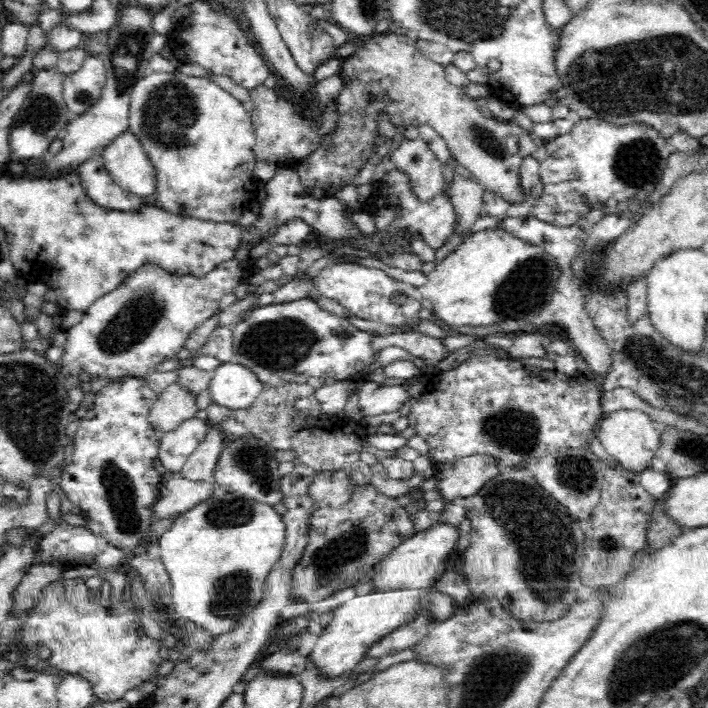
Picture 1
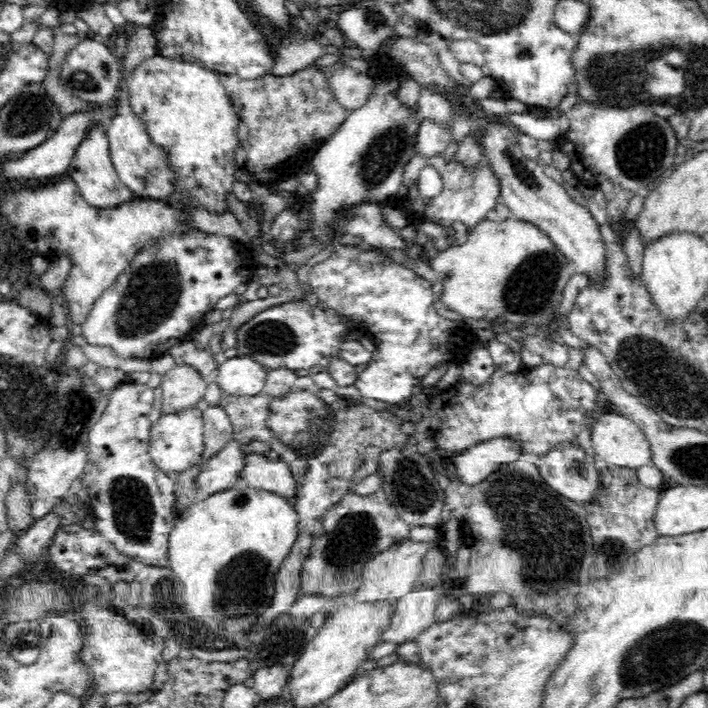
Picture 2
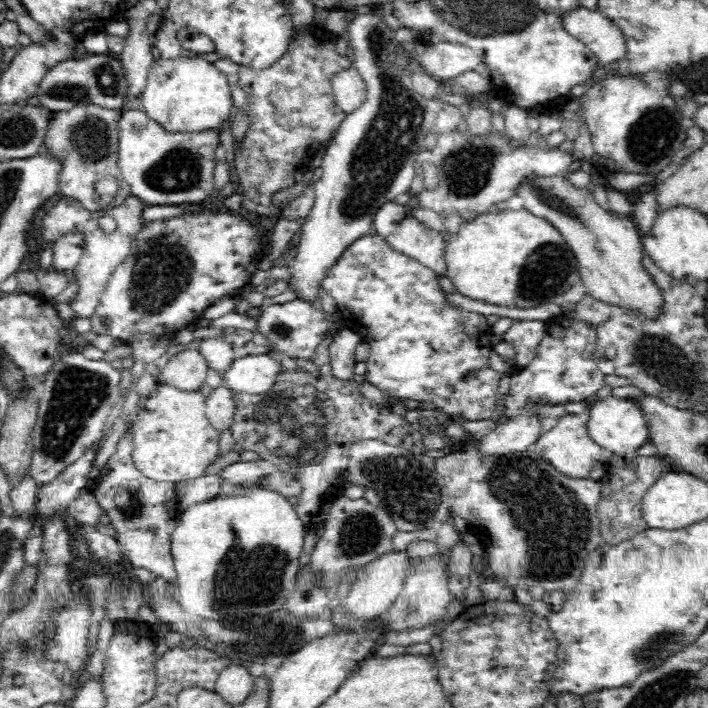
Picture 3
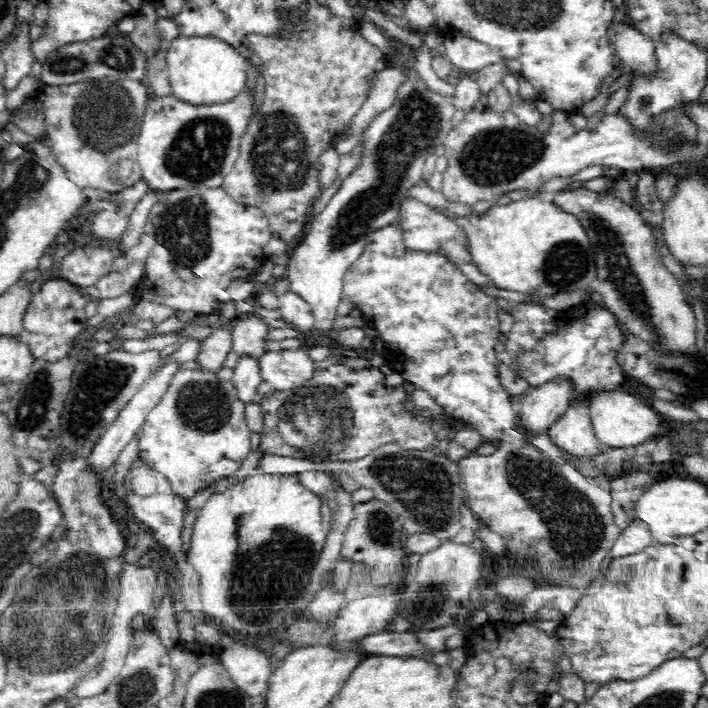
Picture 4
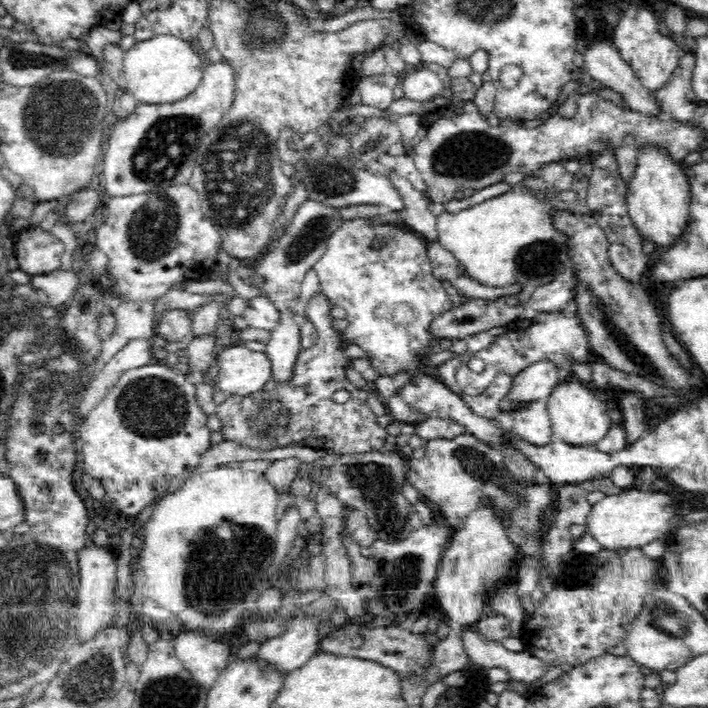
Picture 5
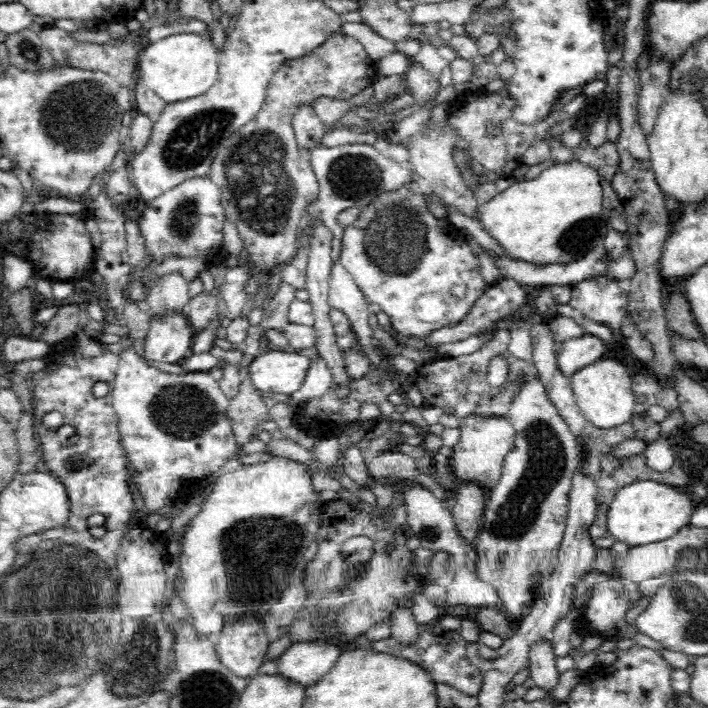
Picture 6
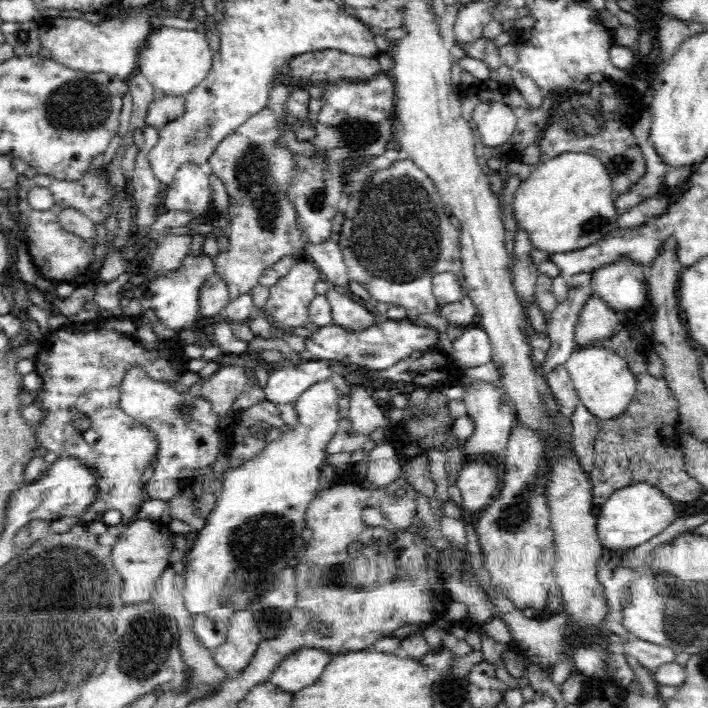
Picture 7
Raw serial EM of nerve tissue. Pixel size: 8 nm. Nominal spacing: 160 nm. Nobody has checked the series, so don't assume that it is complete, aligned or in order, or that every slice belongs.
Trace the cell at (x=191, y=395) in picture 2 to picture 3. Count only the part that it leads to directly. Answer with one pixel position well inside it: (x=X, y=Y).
(x=187, y=371)

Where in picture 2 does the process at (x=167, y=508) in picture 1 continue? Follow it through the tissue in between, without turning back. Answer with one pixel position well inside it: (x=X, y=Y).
(x=223, y=472)

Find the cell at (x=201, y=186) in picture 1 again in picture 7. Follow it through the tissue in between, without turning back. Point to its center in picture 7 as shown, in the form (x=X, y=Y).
(x=175, y=61)

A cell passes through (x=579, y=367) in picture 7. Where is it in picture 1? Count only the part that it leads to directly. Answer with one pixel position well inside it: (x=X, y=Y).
(x=628, y=435)

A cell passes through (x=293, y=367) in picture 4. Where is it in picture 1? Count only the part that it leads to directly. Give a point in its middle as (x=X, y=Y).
(x=234, y=387)

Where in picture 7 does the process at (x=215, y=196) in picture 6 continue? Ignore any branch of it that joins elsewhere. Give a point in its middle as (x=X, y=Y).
(x=192, y=190)

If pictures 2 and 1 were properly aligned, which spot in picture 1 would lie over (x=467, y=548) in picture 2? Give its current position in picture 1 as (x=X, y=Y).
(x=470, y=545)

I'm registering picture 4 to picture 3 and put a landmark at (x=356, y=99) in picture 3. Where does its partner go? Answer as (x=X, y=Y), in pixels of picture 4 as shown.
(x=375, y=94)

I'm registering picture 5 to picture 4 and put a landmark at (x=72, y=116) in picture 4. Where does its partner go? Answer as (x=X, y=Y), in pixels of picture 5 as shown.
(x=33, y=126)

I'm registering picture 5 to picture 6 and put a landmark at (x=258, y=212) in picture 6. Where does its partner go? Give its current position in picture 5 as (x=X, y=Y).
(x=235, y=211)

